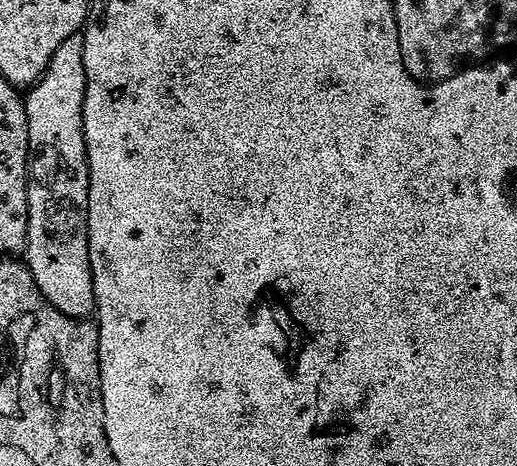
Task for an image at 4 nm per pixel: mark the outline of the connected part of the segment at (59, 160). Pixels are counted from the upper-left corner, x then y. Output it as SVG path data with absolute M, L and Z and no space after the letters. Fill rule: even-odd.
M77 33L66 37L50 65L23 96L28 126L28 242L26 265L46 301L63 315L87 319L96 310L92 270L88 256L88 154L84 140L84 98L86 97L86 61L84 37Z

